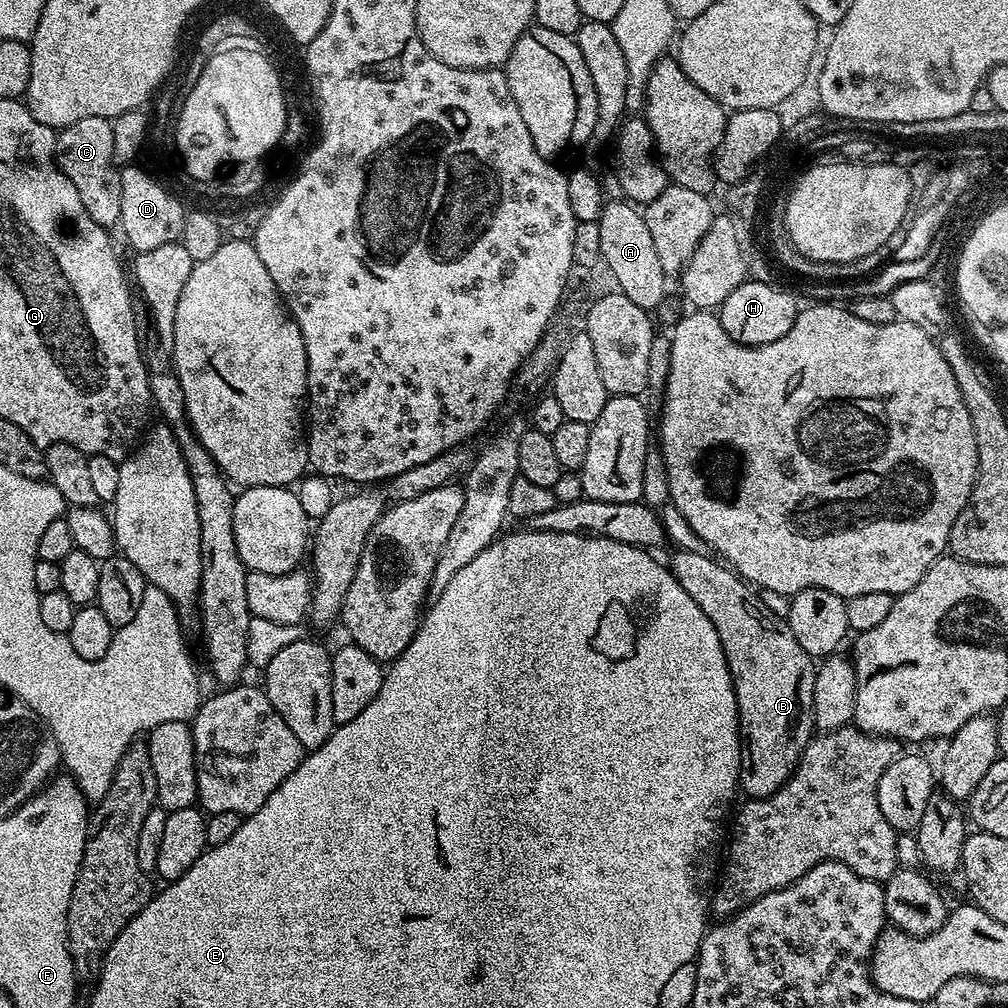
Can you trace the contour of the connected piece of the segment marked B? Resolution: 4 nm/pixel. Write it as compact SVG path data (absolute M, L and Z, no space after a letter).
M683 550L673 553L670 567L674 578L678 578L678 586L682 586L682 590L694 598L702 614L706 614L714 630L718 630L718 642L722 642L728 673L732 675L742 741L739 791L748 798L773 796L788 781L796 763L800 761L800 755L814 735L812 703L817 665L813 657L808 656L802 646L798 646L798 638L794 638L787 619L769 610L762 602L759 591L747 580L737 576L727 564L711 555L703 556Z

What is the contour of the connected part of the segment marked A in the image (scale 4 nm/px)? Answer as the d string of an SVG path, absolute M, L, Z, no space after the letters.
M609 199L597 221L601 235L602 262L614 276L617 289L624 296L649 312L655 311L664 300L668 277L662 270L658 250L654 247L643 213L629 201Z

